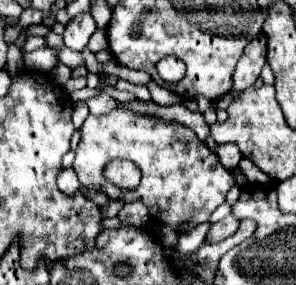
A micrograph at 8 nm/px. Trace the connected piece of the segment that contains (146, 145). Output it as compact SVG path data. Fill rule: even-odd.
M116 108L106 116L88 116L82 126L82 140L76 148L74 172L82 186L98 184L110 200L134 202L140 200L150 208L150 214L174 226L178 232L188 232L226 200L226 192L236 184L234 176L220 164L218 156L186 126L178 122L162 122L144 114L136 114L124 108ZM132 158L142 170L142 182L134 192L122 192L110 184L102 170L110 160ZM186 220L186 222L172 222Z

